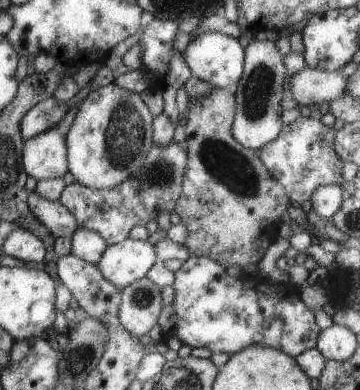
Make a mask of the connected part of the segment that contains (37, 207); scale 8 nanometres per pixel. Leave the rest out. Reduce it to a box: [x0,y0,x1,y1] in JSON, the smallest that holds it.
[25,191,79,238]

